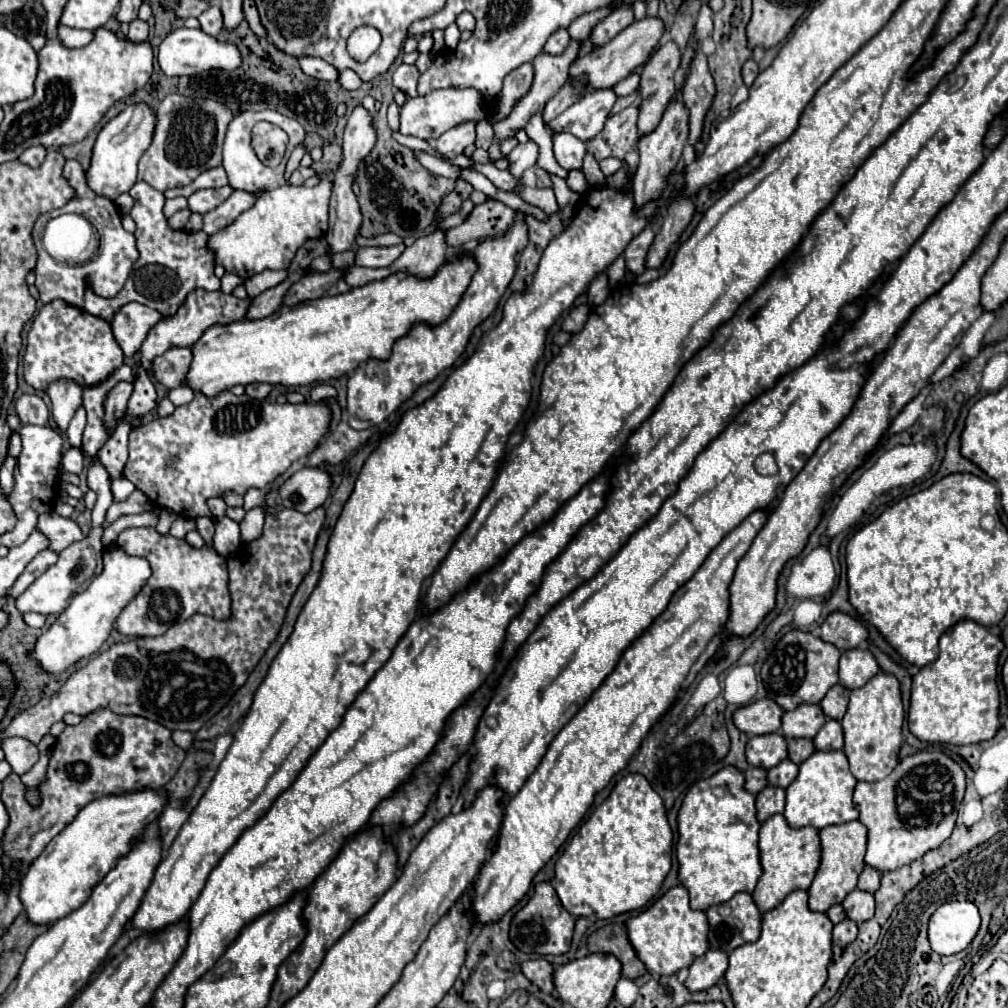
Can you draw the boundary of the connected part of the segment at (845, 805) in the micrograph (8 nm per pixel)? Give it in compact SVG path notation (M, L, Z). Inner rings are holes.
M815 751L805 763L801 763L797 779L787 787L787 805L783 815L791 827L813 825L823 829L827 825L855 821L859 817L859 809L853 803L855 785L857 779L849 771L845 751Z

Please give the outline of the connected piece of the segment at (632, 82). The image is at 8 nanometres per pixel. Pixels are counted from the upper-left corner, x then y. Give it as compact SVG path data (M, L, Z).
M631 73L629 77L625 77L623 81L619 81L613 91L619 95L619 97L627 97L631 93L635 93L639 89L639 75L637 73Z

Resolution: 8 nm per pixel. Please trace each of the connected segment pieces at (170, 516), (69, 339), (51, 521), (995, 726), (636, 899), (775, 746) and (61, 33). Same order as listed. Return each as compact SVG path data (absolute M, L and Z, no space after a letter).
M161 509L161 515L159 515L159 523L157 523L157 531L161 531L163 535L169 531L169 527L171 527L171 523L177 519L179 515L175 513L175 511L169 511L169 509Z
M67 303L43 305L27 335L27 351L23 357L27 383L43 391L55 379L73 379L79 385L99 383L121 367L121 363L123 351L111 333L111 325Z
M55 509L41 513L41 519L39 519L36 529L45 535L49 535L49 539L51 539L49 549L53 549L57 553L63 551L65 547L69 547L71 543L81 541L85 537L81 527L73 519L61 517Z
M961 621L951 627L939 639L939 659L925 665L915 677L911 689L909 731L927 743L951 743L969 745L989 741L999 731L999 691L997 691L997 659L1005 643L999 635L991 633L985 625L975 621Z
M639 773L623 777L611 795L591 813L591 817L571 837L565 851L555 863L553 887L563 907L575 917L611 919L627 911L643 909L653 895L661 889L663 879L671 871L673 863L673 831L665 815L663 799L653 791L647 779Z
M779 733L755 735L747 743L747 761L755 767L771 769L787 759L787 739Z
M57 27L57 39L67 47L67 49L77 49L85 47L93 41L93 33L85 29L71 29L71 27Z

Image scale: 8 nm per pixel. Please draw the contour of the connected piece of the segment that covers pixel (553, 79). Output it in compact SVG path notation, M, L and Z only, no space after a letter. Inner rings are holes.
M571 41L569 47L565 49L565 53L561 53L561 55L539 53L539 55L533 59L533 65L535 65L535 81L533 81L533 87L531 87L529 95L525 95L525 99L521 99L521 103L517 103L517 107L511 111L511 115L509 115L507 119L503 119L501 123L495 123L495 125L493 125L493 129L495 129L495 143L493 143L491 149L489 149L489 157L491 157L493 161L501 157L499 141L511 137L515 129L523 129L523 125L529 121L529 117L531 117L533 113L537 113L537 111L559 91L559 87L569 79L569 69L571 69L571 65L575 63L575 59L579 57L579 49L581 49L581 41Z

